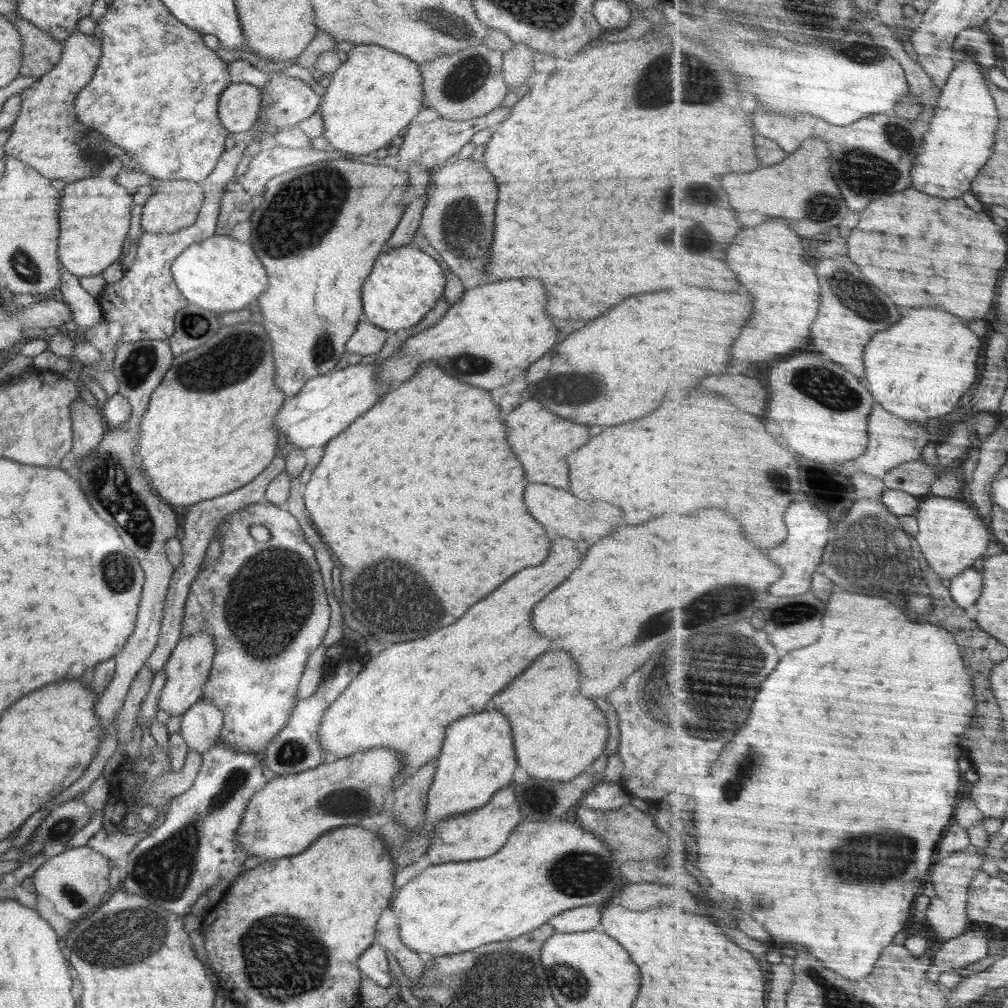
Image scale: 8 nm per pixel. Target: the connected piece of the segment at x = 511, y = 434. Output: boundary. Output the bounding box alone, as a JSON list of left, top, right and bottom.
[508,398,588,490]

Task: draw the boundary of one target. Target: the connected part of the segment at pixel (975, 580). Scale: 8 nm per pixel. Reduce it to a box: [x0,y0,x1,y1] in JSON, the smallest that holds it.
[951,567,985,611]

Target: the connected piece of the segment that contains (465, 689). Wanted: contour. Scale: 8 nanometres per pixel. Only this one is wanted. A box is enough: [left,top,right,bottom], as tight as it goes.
[318,538,588,782]

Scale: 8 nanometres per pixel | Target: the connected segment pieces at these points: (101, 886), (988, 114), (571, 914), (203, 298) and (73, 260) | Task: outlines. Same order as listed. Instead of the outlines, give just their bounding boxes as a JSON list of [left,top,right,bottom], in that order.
[[33,845,112,920],[912,50,1000,199],[549,906,601,933],[171,235,268,312],[57,156,134,278]]

